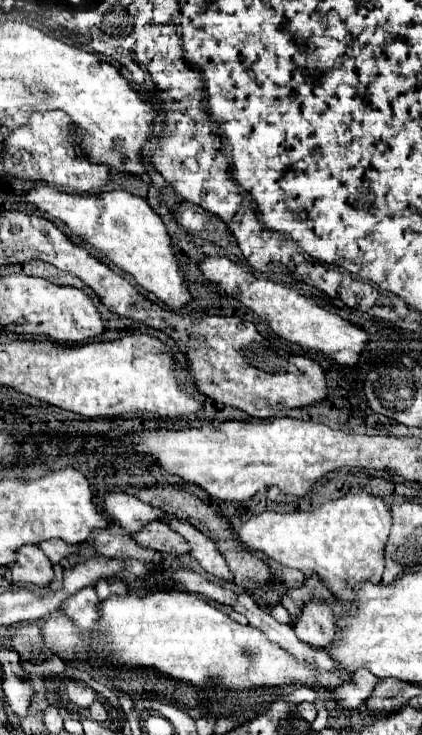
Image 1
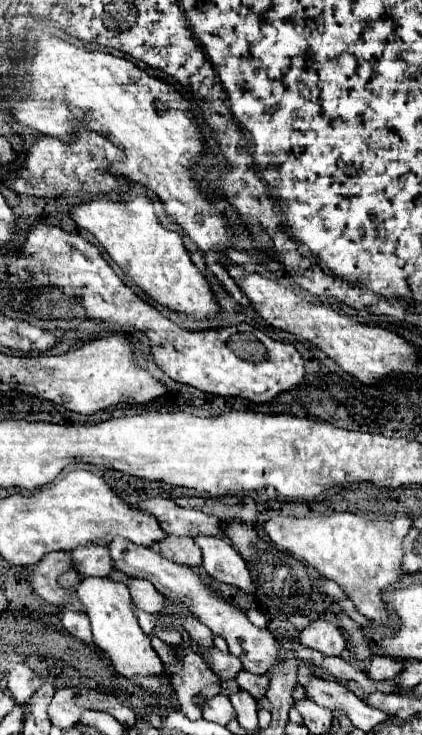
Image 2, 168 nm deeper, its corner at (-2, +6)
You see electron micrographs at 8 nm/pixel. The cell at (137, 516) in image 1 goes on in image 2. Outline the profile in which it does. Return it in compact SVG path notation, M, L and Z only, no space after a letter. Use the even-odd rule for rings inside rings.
M146 498L136 504L136 510L148 512L156 516L160 528L166 534L176 536L196 536L196 534L208 534L208 536L224 536L222 524L216 516L208 516L200 510L182 508L174 504L170 498Z

